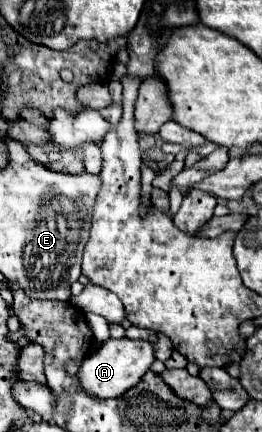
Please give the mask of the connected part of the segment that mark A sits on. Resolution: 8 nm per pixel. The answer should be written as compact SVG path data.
M109 338L97 352L91 352L81 368L79 368L79 384L87 394L97 398L119 398L131 386L139 382L139 378L151 368L155 362L155 348L147 340L131 340L131 338Z

